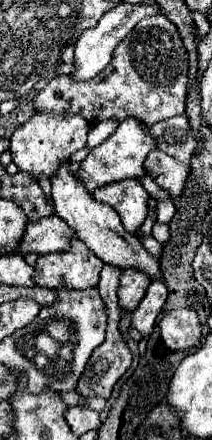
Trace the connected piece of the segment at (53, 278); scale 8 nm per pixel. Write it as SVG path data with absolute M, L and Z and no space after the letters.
M73 239L69 251L47 253L37 259L33 281L51 289L89 289L99 283L101 267L103 261L81 239Z

